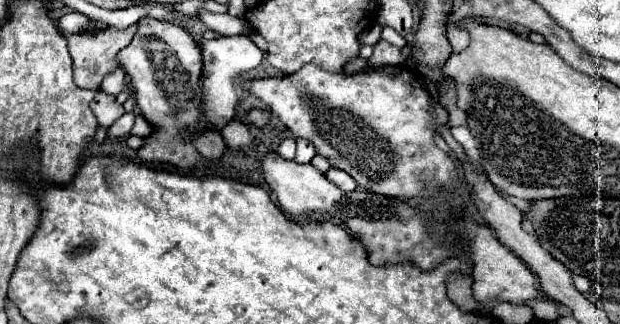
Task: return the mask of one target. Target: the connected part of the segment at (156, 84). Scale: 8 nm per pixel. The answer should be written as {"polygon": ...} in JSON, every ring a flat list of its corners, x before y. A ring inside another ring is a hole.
{"polygon":[[155,18,139,20,139,30,133,42,117,54,121,68,131,76,137,106,143,118,153,128,153,134,145,138,145,144,137,150,141,162,171,164,179,170,191,170,201,154,195,148,193,138,207,130,207,120,201,110,201,50,197,42,179,26]]}

